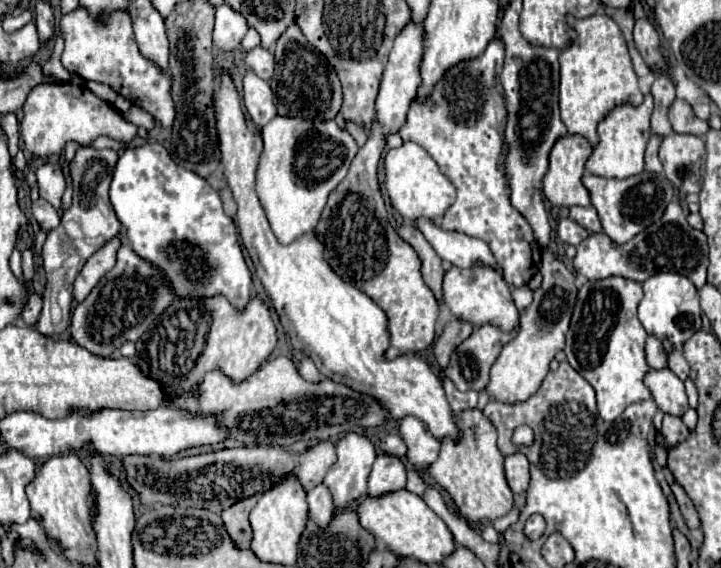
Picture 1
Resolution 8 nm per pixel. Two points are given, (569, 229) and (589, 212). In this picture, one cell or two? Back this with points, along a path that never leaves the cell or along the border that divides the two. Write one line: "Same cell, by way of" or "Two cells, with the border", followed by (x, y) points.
Two cells, with the border (569, 217), (575, 220), (577, 224), (583, 226), (584, 229), (587, 229), (589, 230), (589, 232), (592, 233)

